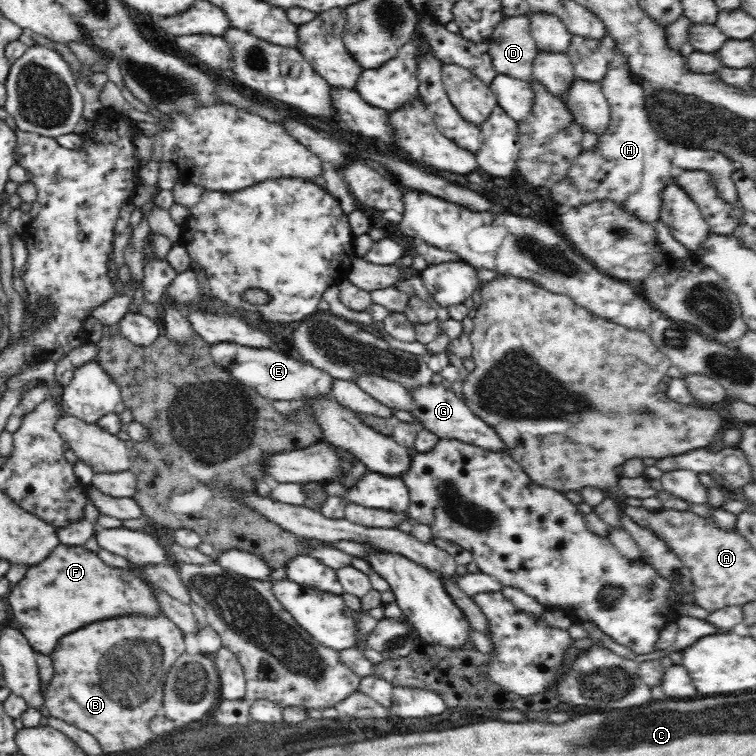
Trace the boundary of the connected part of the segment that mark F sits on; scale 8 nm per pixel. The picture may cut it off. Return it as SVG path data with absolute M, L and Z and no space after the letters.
M60 545L44 562L27 569L18 585L8 594L10 614L18 630L27 638L35 655L50 657L61 636L96 620L118 614L156 614L160 612L148 587L144 587L129 569L110 568L85 545Z

